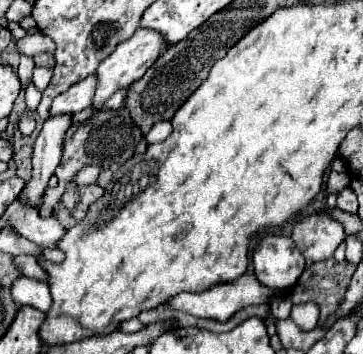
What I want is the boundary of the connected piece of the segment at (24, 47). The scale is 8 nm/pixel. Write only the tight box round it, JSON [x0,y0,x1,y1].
[16,31,56,57]

